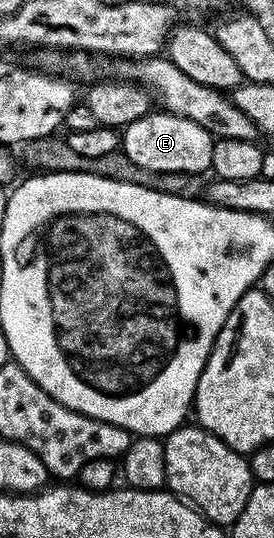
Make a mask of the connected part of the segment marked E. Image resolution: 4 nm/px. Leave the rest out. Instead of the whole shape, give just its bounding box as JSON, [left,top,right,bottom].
[120,110,215,174]

